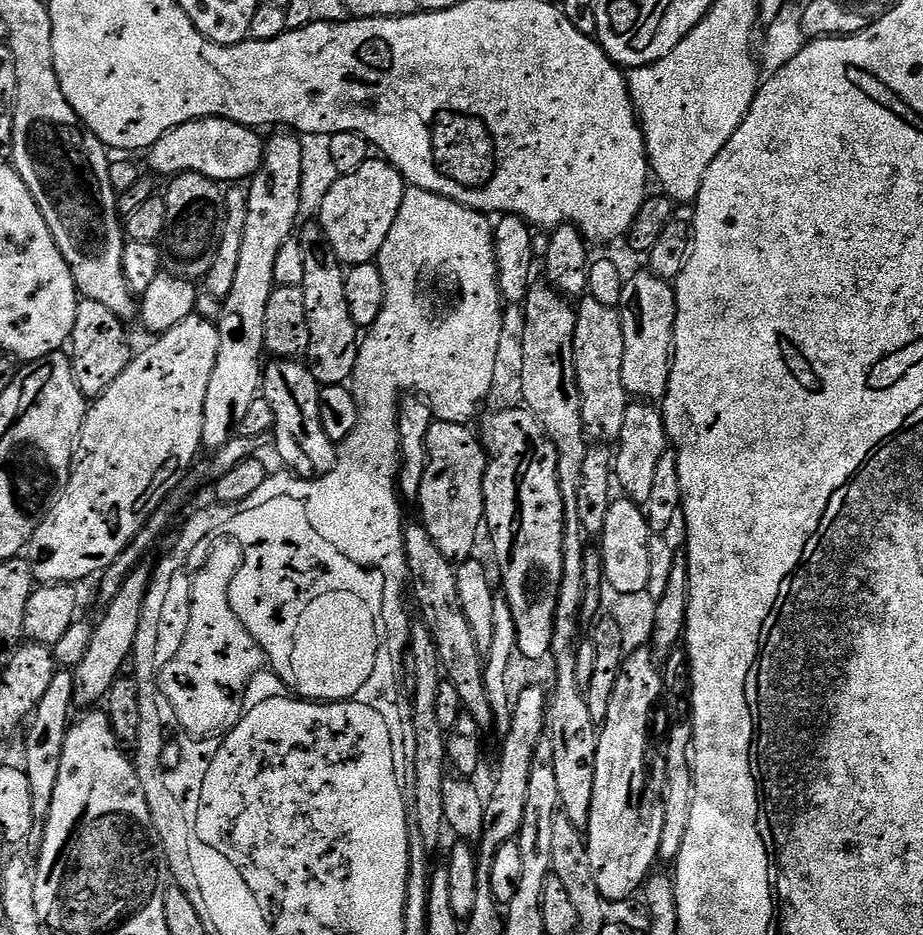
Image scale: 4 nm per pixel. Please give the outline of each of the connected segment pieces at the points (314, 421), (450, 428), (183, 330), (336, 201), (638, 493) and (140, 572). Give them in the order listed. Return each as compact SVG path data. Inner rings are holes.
M272 358L267 361L262 372L262 396L274 406L274 418L276 426L276 452L285 469L291 470L301 478L312 478L325 476L336 465L337 445L322 430L322 414L318 414L318 402L320 401L321 384L313 378L307 363L296 358Z
M436 420L431 426L430 426L430 434L428 435L428 465L426 466L426 474L422 478L422 484L421 484L421 490L420 494L418 497L418 505L420 504L420 516L419 519L422 521L424 528L428 531L430 534L430 538L434 538L434 546L438 546L438 550L442 550L442 555L447 558L449 562L451 562L454 566L461 564L462 562L466 562L467 560L473 559L477 555L476 552L476 539L479 538L480 536L480 528L482 532L482 525L485 523L485 518L484 518L484 475L486 474L486 470L488 469L488 461L490 459L489 453L486 451L481 437L479 435L476 436L474 433L472 433L473 429L469 427L467 424L455 424L454 422L446 422L445 420Z
M193 314L185 318L182 322L178 322L178 326L174 326L168 332L159 333L159 335L157 335L153 340L156 341L154 341L153 344L149 346L149 348L144 348L141 350L141 352L139 349L139 351L133 355L130 366L126 366L126 370L122 370L122 374L118 374L118 379L116 379L116 381L110 385L110 390L106 390L101 396L95 397L95 399L91 401L88 413L84 419L84 425L80 431L80 439L76 441L76 455L72 458L72 470L68 473L68 481L66 481L65 484L59 489L58 495L55 497L55 499L53 499L51 508L48 509L48 512L44 516L43 522L38 526L38 530L34 530L32 540L29 542L26 549L26 559L28 563L32 565L32 579L33 581L39 582L41 585L75 585L77 583L76 580L84 580L87 578L87 576L92 575L92 577L95 577L97 574L103 572L105 568L109 568L109 566L122 554L122 550L126 550L126 546L129 544L129 542L134 539L134 537L142 530L142 526L145 524L145 522L158 511L165 501L167 501L164 499L166 499L167 496L179 486L179 484L182 484L182 481L185 479L185 477L187 477L190 469L197 463L198 457L196 457L196 455L198 455L199 452L202 452L202 418L204 417L204 407L206 406L206 386L210 386L210 374L214 374L214 362L218 358L218 342L220 341L220 335L216 329L216 324L213 323L209 317L197 316Z
M370 158L345 176L339 175L320 204L318 227L326 234L341 264L370 264L379 257L382 242L398 218L406 191L404 175L383 158Z
M652 402L629 403L626 419L622 422L622 434L614 448L614 480L617 485L620 483L620 492L636 504L647 505L654 487L658 461L669 448L663 411Z
M147 567L135 568L130 575L122 582L122 590L114 594L112 600L107 601L104 617L95 621L92 629L90 644L86 648L85 657L79 665L74 668L74 705L77 709L84 710L89 706L105 699L114 686L114 682L121 679L120 667L129 663L136 646L136 635L138 626L142 622L142 610L146 602L148 585L152 582L152 572ZM88 704L88 705L87 705Z

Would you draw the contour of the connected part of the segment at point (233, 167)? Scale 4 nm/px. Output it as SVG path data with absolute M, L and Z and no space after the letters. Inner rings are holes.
M207 116L204 120L191 120L170 129L147 149L146 156L149 166L165 178L193 172L217 182L244 182L255 176L264 161L265 141L260 140L260 136L257 129L236 124L233 120L223 120L220 116Z

